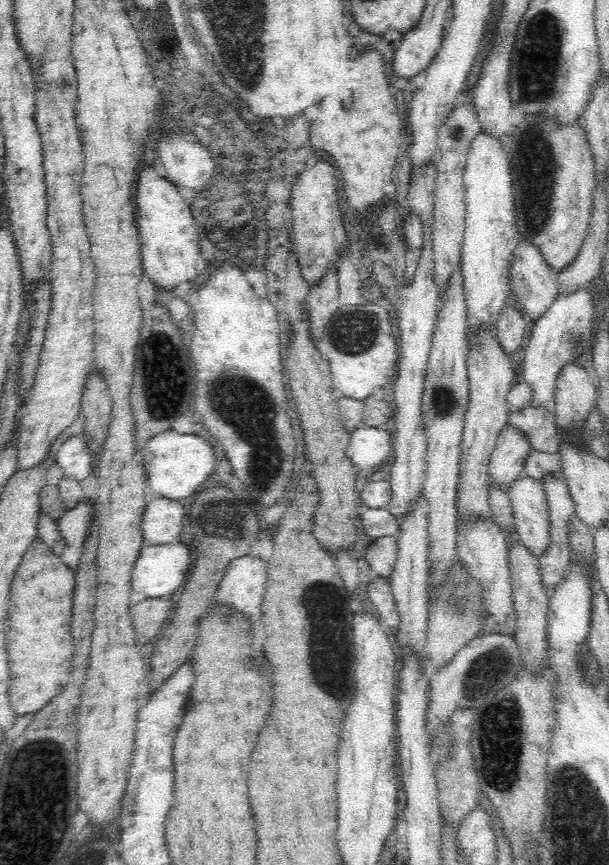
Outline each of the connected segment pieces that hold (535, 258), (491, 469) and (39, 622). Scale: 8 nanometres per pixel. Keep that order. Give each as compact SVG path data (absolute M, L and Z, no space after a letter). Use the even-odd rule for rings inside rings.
M523 237L512 254L509 283L513 301L522 308L523 314L529 322L535 322L536 318L539 319L556 300L554 270L547 264L547 260L538 246Z
M505 426L488 462L489 488L510 486L523 474L526 456L533 450L527 443L520 430Z
M40 539L29 547L11 582L8 632L5 632L10 656L8 697L17 716L38 712L60 694L60 688L68 682L72 662L70 616L75 571L64 565Z

